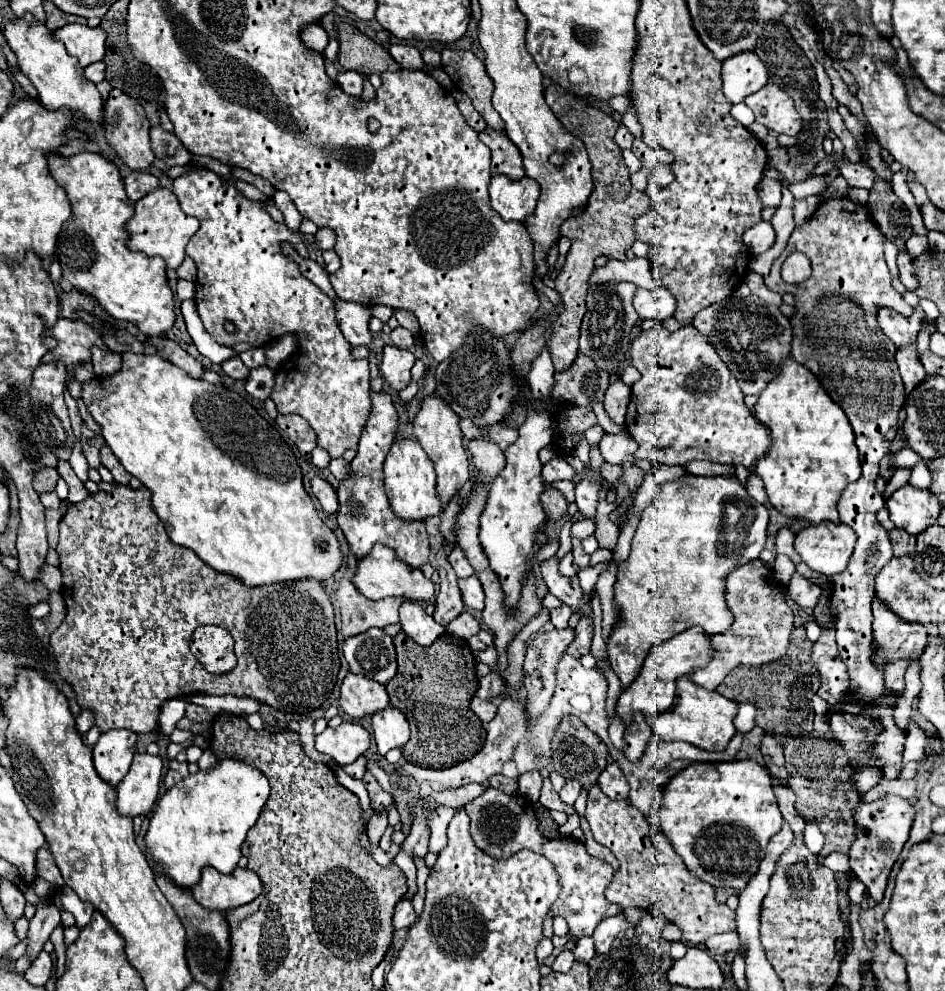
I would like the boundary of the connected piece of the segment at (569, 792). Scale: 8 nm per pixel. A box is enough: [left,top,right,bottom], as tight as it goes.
[559,780,581,804]

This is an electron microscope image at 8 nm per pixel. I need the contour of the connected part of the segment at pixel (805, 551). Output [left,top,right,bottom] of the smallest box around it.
[795,524,855,576]

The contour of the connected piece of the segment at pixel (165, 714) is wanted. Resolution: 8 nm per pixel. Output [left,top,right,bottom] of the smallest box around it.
[159,698,185,736]

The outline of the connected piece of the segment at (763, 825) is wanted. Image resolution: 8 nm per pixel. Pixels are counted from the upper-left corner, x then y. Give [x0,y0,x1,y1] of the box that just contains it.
[651,760,783,890]

